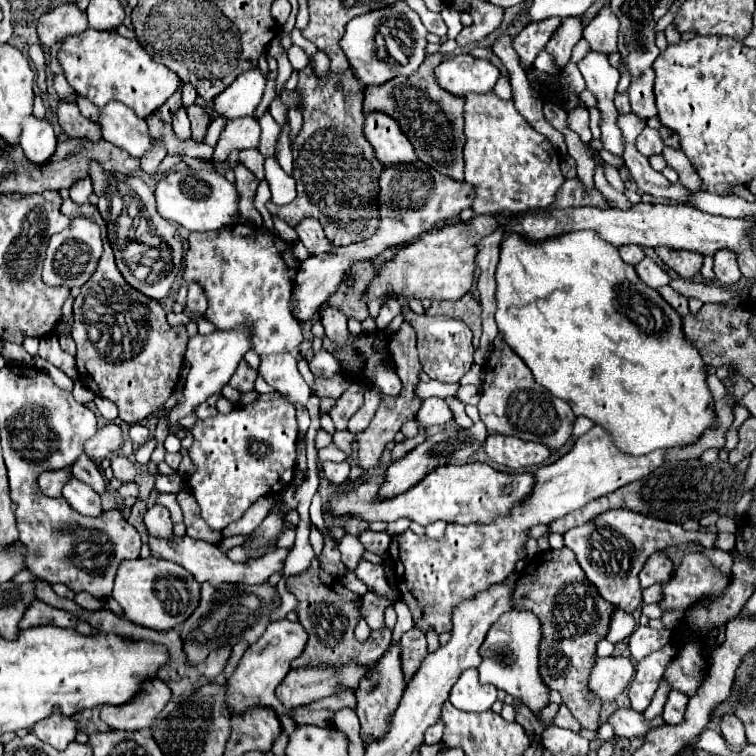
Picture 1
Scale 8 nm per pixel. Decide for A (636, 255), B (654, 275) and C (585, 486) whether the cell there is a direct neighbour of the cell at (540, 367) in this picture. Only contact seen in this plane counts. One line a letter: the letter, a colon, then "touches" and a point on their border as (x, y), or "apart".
A: touches (623, 259)
B: touches (643, 281)
C: touches (624, 451)

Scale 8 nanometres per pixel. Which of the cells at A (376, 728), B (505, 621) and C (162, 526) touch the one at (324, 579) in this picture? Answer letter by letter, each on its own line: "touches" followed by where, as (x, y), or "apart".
A: touches (385, 652)
B: apart
C: apart

